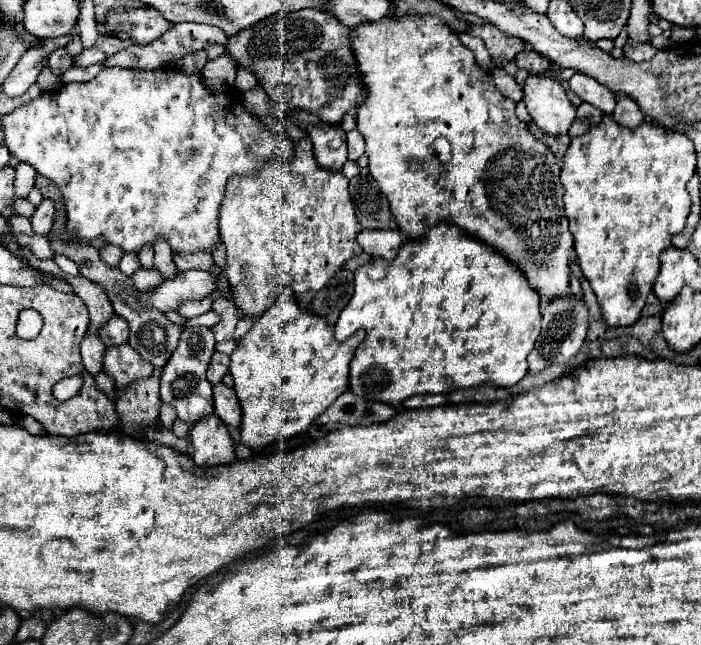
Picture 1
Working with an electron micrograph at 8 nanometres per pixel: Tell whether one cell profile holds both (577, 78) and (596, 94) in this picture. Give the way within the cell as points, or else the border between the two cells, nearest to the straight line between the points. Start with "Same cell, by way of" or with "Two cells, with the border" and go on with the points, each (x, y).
Same cell, by way of (588, 84)

